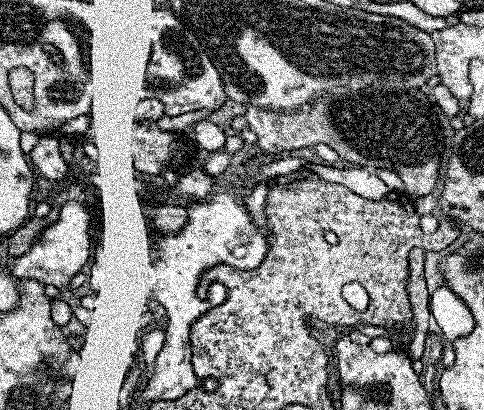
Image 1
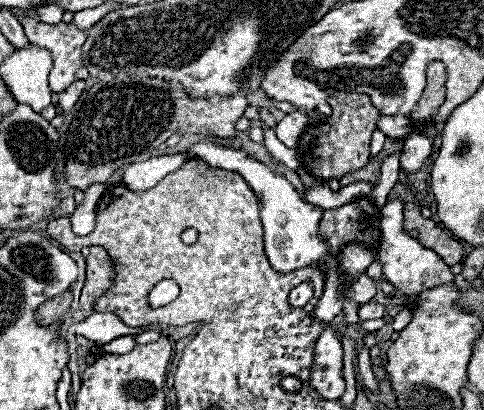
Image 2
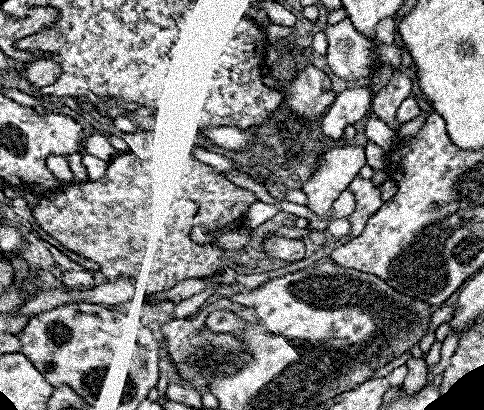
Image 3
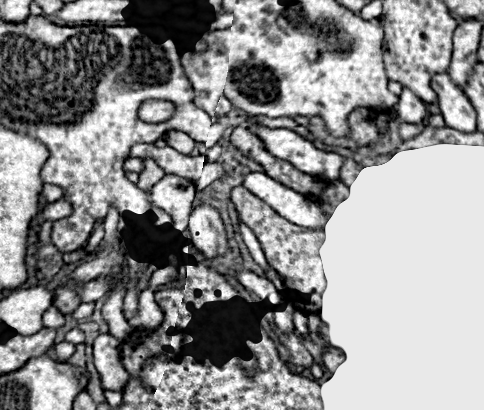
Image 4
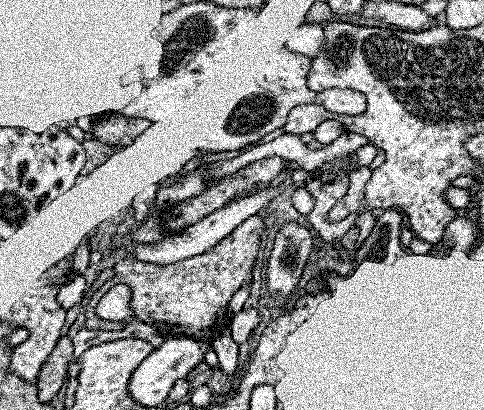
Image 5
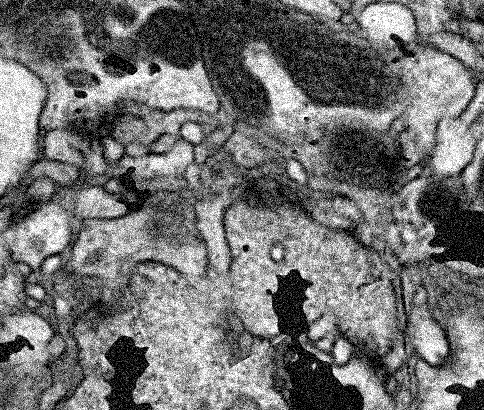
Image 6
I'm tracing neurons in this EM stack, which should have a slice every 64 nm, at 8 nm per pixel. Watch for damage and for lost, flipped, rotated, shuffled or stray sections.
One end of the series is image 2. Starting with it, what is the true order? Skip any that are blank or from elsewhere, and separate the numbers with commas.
2, 1, 6, 3, 4, 5

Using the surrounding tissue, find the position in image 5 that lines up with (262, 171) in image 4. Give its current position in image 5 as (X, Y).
(238, 197)

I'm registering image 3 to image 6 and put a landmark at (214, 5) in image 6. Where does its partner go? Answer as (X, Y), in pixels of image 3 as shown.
(417, 324)

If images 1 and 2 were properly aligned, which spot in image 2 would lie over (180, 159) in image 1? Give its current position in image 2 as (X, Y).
(320, 158)

